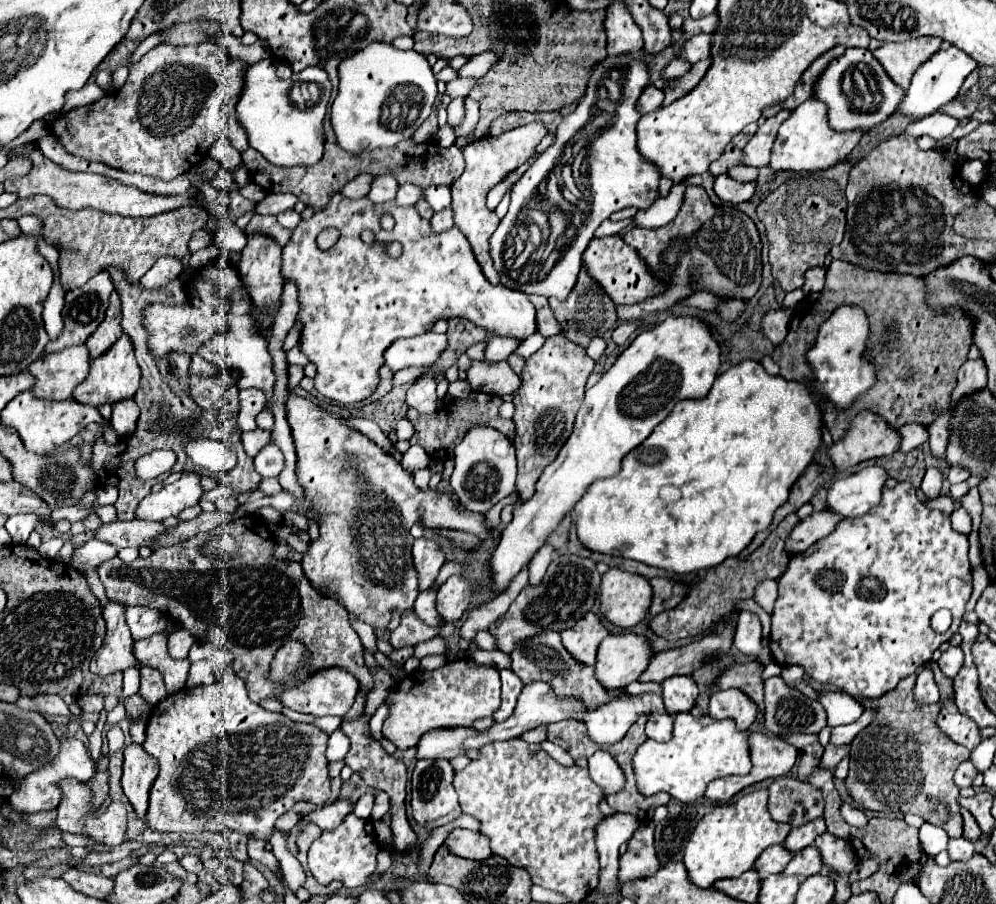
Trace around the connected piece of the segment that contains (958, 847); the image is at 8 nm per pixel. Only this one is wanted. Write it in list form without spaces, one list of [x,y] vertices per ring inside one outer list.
[[[956,838],[948,840],[948,856],[950,860],[968,860],[974,856],[974,844],[966,838]]]

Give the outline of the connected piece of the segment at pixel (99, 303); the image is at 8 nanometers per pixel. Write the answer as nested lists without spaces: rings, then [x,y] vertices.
[[[98,272],[98,274],[96,274],[94,278],[90,278],[84,286],[66,292],[66,304],[64,304],[64,310],[62,310],[64,328],[62,328],[62,334],[60,334],[54,342],[48,342],[46,352],[58,352],[58,350],[68,348],[68,346],[84,344],[86,338],[88,338],[88,336],[100,326],[100,322],[104,320],[104,314],[106,314],[106,308],[108,308],[108,298],[110,298],[112,290],[114,290],[114,284],[112,284],[110,274],[108,274],[108,272]]]

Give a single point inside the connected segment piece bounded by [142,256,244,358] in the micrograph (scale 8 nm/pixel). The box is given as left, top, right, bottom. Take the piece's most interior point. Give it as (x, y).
(209, 290)

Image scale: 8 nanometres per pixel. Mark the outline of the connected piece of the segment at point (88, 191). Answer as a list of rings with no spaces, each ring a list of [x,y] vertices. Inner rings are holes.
[[[34,148],[30,154],[24,154],[24,156],[28,156],[34,162],[30,174],[22,176],[22,178],[10,178],[10,180],[4,182],[4,190],[14,192],[18,198],[46,194],[56,202],[56,206],[62,206],[62,208],[68,208],[68,210],[92,208],[92,210],[122,214],[122,216],[152,216],[152,214],[162,214],[162,212],[168,212],[168,210],[188,206],[192,202],[190,192],[178,194],[178,198],[160,196],[160,194],[146,194],[146,192],[138,190],[136,186],[126,186],[126,184],[122,184],[118,180],[112,180],[112,178],[106,178],[106,176],[86,174],[86,172],[70,172],[62,166],[56,166],[48,158],[44,158],[38,148]]]

